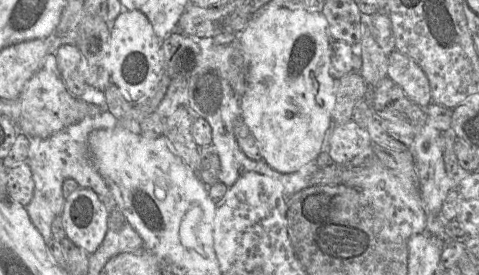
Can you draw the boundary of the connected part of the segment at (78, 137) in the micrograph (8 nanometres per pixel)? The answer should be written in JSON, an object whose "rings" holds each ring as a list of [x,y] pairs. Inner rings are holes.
{"rings":[[[102,110],[95,115],[69,125],[48,138],[42,139],[34,156],[27,159],[35,187],[33,197],[25,208],[32,223],[46,242],[52,238],[52,222],[61,213],[64,206],[65,198],[62,193],[62,184],[65,179],[74,179],[79,187],[93,190],[100,199],[109,196],[109,187],[94,164],[87,141],[93,131],[113,128],[117,126],[118,122],[108,110]]]}

